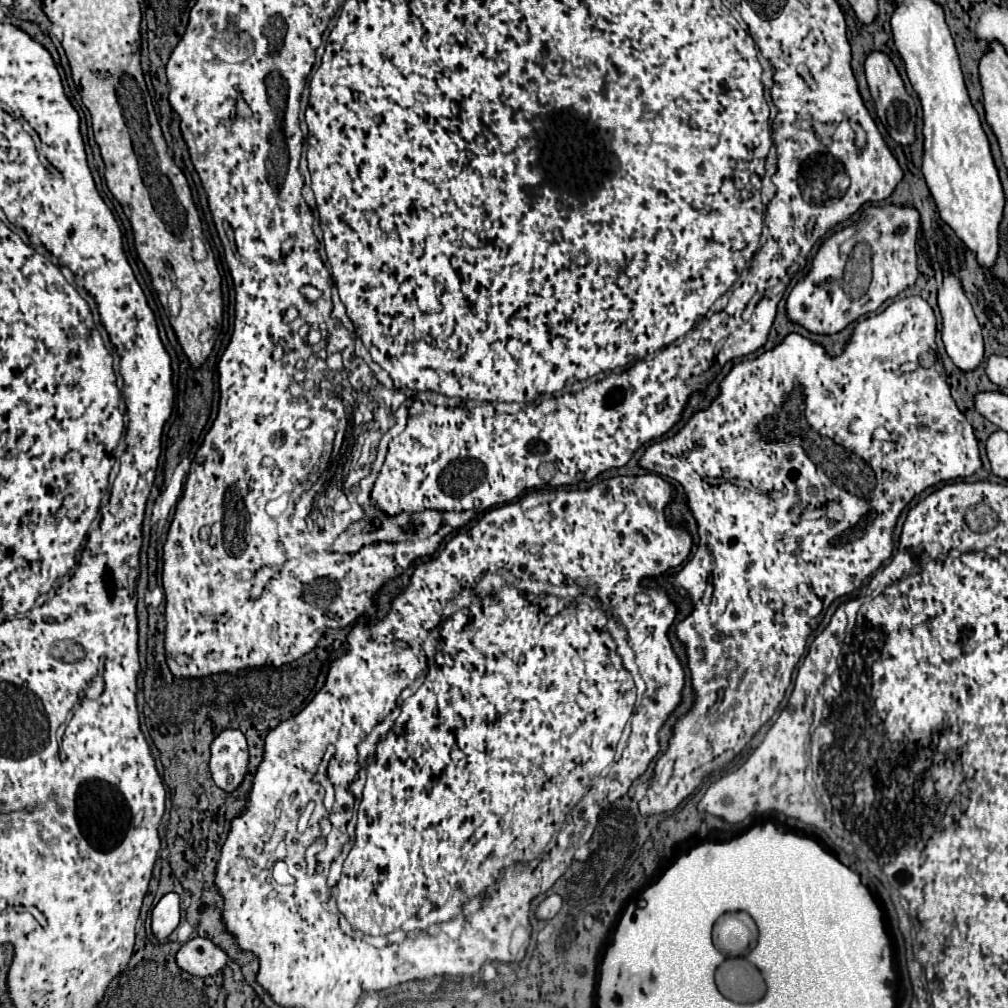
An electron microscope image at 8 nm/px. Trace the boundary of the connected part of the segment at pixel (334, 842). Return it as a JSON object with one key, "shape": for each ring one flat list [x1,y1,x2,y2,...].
{"shape":[[329,839,325,849,317,855,317,863,331,863,331,859,335,859,341,853,343,847,343,839]]}

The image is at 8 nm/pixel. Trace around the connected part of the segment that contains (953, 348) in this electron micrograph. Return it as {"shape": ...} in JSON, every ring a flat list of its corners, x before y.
{"shape":[[945,277,943,279,943,287,939,289,939,311,943,317,943,343,947,349,947,355,951,357,951,361,961,369,961,371,975,371,981,361,983,361,983,337,981,337,981,327,975,319,973,307,969,303,969,299,965,297,959,279,955,277]]}

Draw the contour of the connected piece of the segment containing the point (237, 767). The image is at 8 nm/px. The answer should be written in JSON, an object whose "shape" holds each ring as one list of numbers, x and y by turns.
{"shape":[[237,729,221,731,211,743,211,775,219,789,231,793,247,771,247,740]]}

